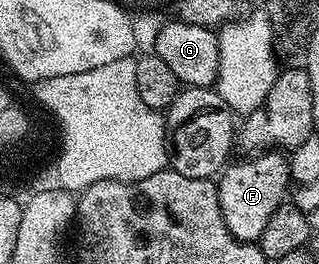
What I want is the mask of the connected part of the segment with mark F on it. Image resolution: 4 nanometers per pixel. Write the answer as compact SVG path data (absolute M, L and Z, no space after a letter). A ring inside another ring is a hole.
M258 152L242 161L246 162L236 163L237 161L235 161L233 164L227 165L217 179L220 212L224 216L224 224L228 224L228 232L232 232L232 236L236 236L236 240L257 243L258 238L264 236L264 228L268 224L268 219L276 213L276 208L280 208L287 201L286 189L291 189L292 186L290 159L282 152Z

